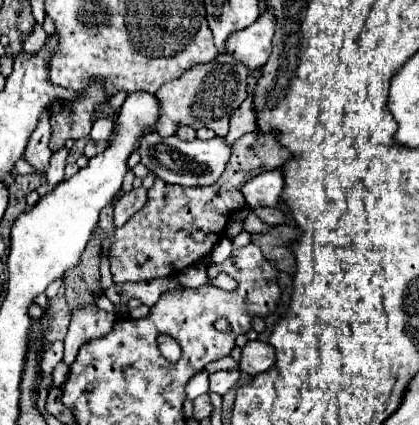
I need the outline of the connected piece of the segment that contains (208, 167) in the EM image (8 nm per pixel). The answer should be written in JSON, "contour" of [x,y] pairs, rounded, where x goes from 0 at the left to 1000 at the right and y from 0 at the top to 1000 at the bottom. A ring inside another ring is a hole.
{"contour":[[[360,311],[332,339],[337,381],[360,405],[370,405],[375,419],[403,433],[427,433],[427,438],[499,438],[518,428],[547,381],[547,358],[556,358],[556,348],[551,339],[537,339],[537,325],[527,320],[513,320],[489,334],[470,325],[456,334],[437,334],[422,320],[389,325],[375,311]]]}

